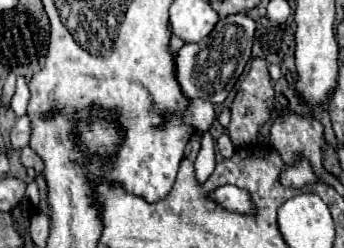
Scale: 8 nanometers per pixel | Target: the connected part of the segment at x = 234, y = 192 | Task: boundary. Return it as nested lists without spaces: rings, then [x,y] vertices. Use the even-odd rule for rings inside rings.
[[[224,184],[224,186],[218,186],[214,192],[210,192],[210,196],[220,208],[228,210],[228,212],[236,212],[236,214],[256,214],[256,208],[254,208],[254,202],[248,194],[248,190],[244,188],[238,188],[238,186],[232,186],[232,184]]]

